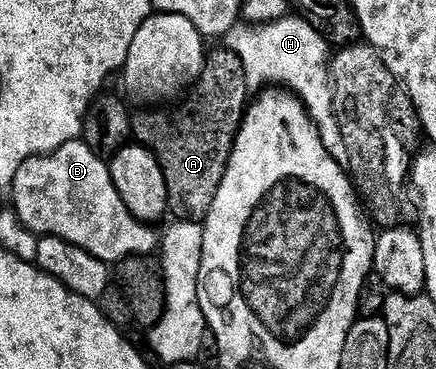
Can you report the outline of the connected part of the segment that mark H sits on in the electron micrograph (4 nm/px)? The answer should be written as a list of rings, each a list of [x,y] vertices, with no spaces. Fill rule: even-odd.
[[[287,16],[262,25],[238,24],[233,28],[230,42],[241,50],[249,65],[250,78],[258,87],[281,84],[293,91],[318,127],[318,135],[328,156],[343,168],[349,167],[348,147],[344,145],[338,117],[334,114],[334,87],[330,84],[332,46],[327,35],[302,18]]]

